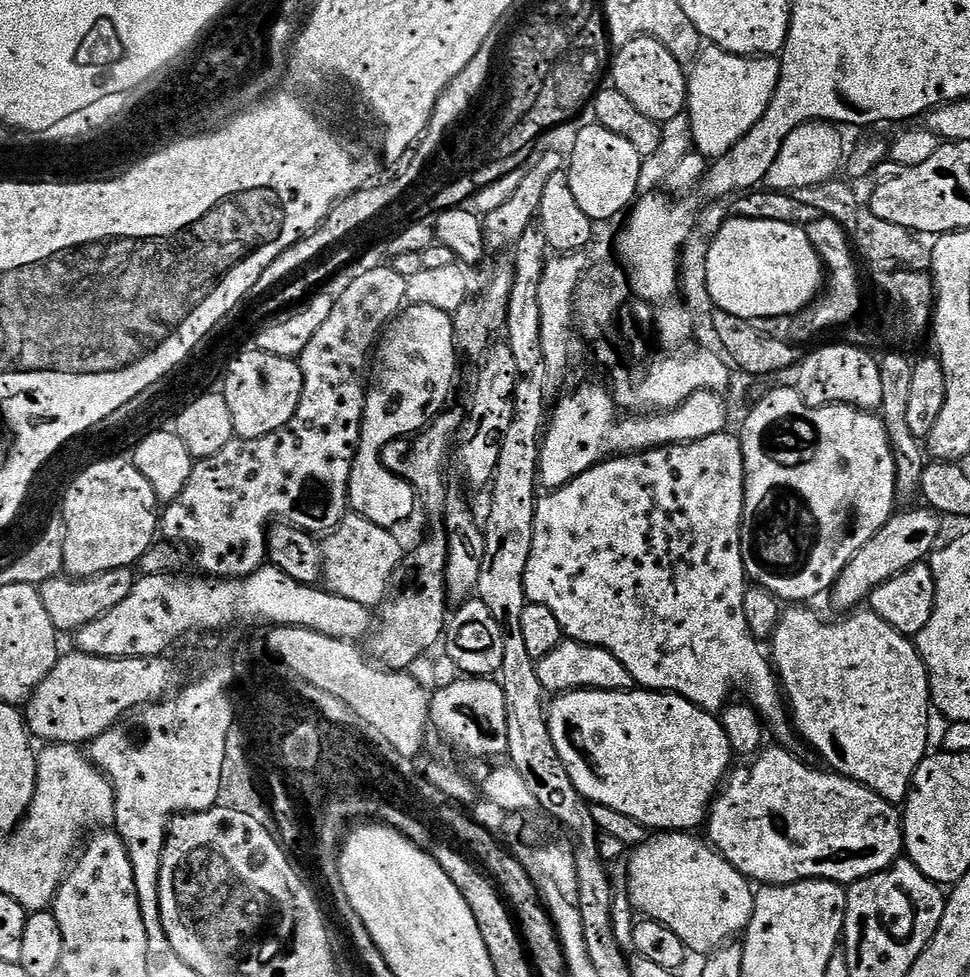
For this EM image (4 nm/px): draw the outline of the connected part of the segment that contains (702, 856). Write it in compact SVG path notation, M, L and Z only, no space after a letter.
M664 830L649 836L652 837L642 841L628 860L629 902L641 912L641 917L656 921L665 933L673 932L689 953L711 953L736 927L736 931L741 927L746 911L751 909L753 889L748 889L745 877L703 839L695 840L684 830Z

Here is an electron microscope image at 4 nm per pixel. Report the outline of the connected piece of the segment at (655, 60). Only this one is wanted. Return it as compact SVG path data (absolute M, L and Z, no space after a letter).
M635 36L611 57L611 85L625 94L634 107L651 120L663 124L683 113L687 103L687 75L683 63L653 36Z

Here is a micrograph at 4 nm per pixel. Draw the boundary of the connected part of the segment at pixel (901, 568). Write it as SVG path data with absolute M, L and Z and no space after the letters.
M925 510L926 512L900 512L897 511L895 514L893 514L889 520L886 522L884 526L882 526L878 531L874 534L873 537L869 538L868 541L865 542L864 545L858 547L851 553L851 559L848 561L848 563L845 565L845 567L841 570L840 575L836 577L831 589L830 589L830 597L832 596L832 604L836 608L852 608L855 609L857 606L855 604L860 604L869 599L871 597L872 592L875 588L880 587L882 584L887 584L889 580L895 580L897 577L899 577L901 574L899 572L904 572L907 570L908 567L911 566L911 564L916 564L919 562L920 559L927 557L929 553L933 551L934 545L937 543L936 540L936 520L938 520L937 513L932 510Z

